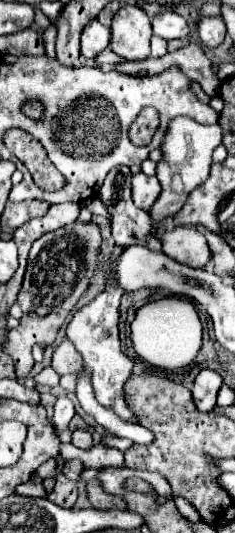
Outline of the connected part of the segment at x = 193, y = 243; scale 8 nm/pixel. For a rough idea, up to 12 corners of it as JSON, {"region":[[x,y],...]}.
{"region":[[196,227],[162,233],[162,251],[192,269],[210,261]]}

